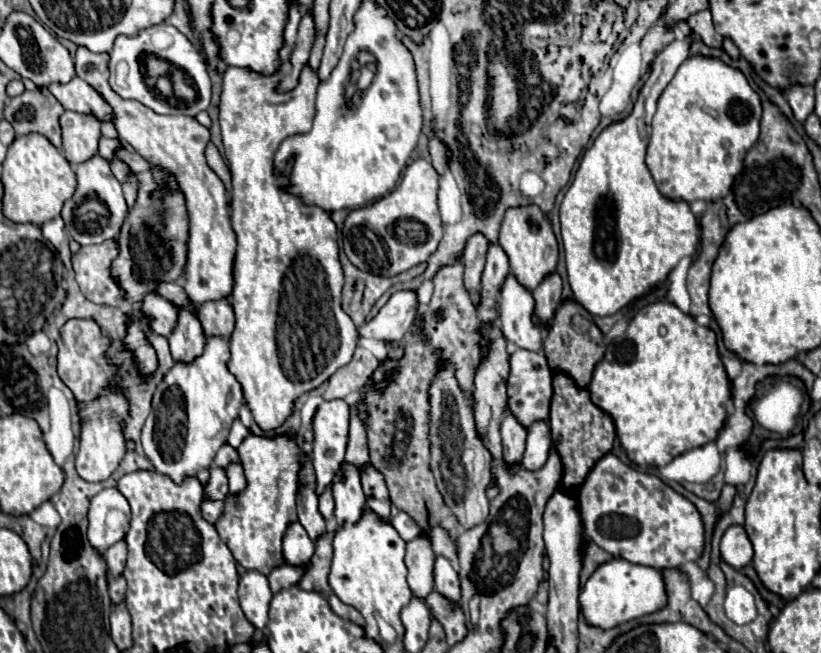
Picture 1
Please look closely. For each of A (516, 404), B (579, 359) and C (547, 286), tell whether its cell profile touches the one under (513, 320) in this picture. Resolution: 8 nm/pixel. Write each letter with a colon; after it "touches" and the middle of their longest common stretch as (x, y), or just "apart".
A: touches (530, 349)
B: touches (543, 340)
C: touches (534, 311)

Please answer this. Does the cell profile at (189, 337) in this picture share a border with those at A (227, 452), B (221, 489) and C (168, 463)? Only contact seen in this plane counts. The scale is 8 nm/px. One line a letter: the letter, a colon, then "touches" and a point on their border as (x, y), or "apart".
A: apart
B: apart
C: touches (194, 356)

